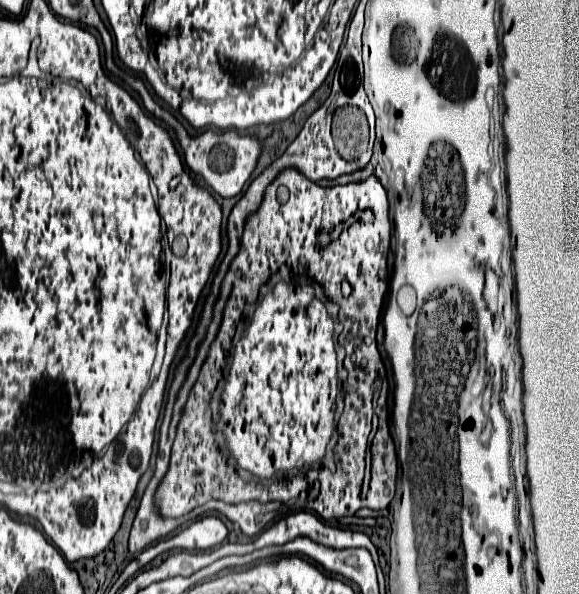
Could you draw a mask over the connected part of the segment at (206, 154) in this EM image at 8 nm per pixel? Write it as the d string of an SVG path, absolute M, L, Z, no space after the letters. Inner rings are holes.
M171 113L167 115L167 121L169 119L171 119L171 127L177 131L177 139L179 139L181 149L185 153L187 167L203 181L203 185L207 185L209 189L213 189L221 197L235 197L235 195L239 195L243 191L245 183L249 181L251 173L257 167L259 155L263 151L261 141L255 135L239 135L237 131L217 133L217 131L211 131L211 129L191 137L187 133L187 129L179 121L175 121L171 117ZM215 153L217 153L217 157L215 157Z

